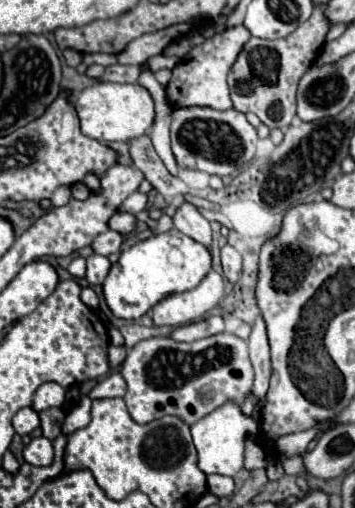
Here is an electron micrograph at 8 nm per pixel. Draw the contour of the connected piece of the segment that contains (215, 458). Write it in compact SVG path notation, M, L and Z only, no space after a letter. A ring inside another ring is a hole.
M223 404L221 408L213 410L199 422L191 426L193 444L197 450L197 466L203 474L221 474L221 476L235 476L243 468L243 448L245 448L245 434L249 426L259 430L259 424L241 414L237 404Z

